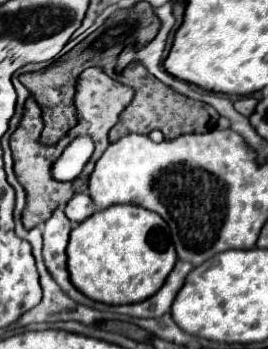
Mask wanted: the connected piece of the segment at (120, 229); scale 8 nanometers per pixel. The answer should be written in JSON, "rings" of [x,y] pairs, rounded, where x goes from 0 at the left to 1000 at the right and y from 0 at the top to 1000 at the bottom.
{"rings":[[[425,587],[291,639],[246,713],[254,782],[321,851],[396,868],[515,868],[575,845],[657,754],[657,719],[619,633],[515,587]]]}

